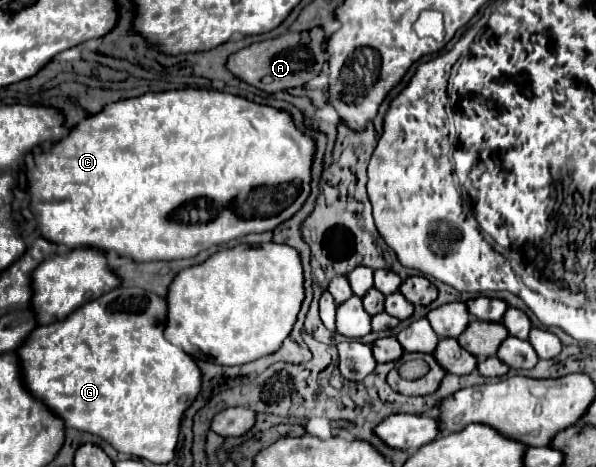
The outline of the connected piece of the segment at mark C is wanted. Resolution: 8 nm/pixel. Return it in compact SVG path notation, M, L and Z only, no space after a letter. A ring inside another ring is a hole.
M174 89L164 93L146 93L136 99L126 99L112 103L104 107L98 115L92 115L78 123L72 133L56 145L52 151L46 151L36 157L34 171L26 171L28 185L30 185L30 209L34 209L38 219L38 229L42 235L54 243L64 243L66 247L98 247L104 251L118 251L124 257L132 257L134 261L172 261L172 259L186 259L194 257L200 251L228 243L232 239L250 235L250 233L264 233L276 229L276 225L288 221L294 213L302 209L302 205L310 197L310 183L312 183L312 159L316 153L316 141L296 129L294 119L288 111L278 111L270 105L260 105L250 99L222 93L222 91L210 91L210 89Z

